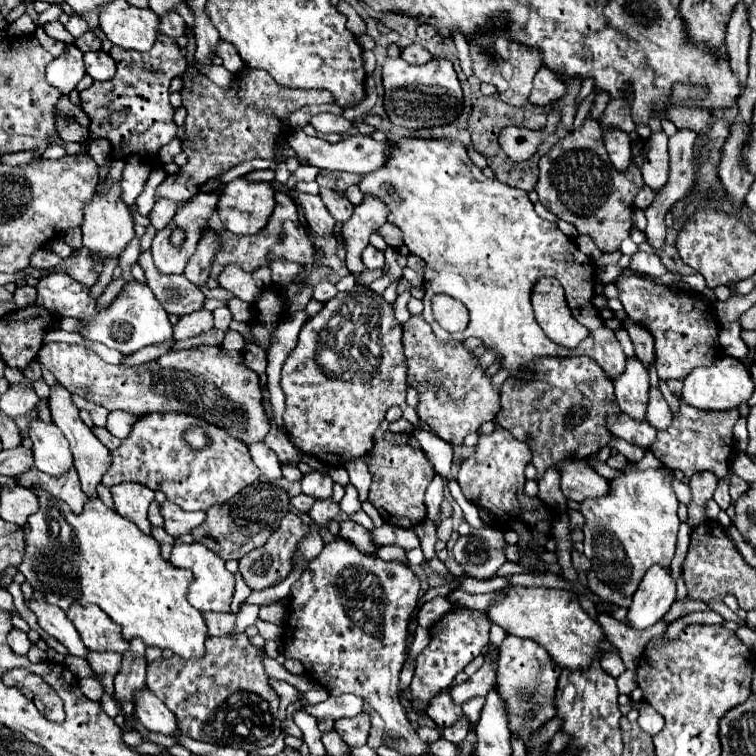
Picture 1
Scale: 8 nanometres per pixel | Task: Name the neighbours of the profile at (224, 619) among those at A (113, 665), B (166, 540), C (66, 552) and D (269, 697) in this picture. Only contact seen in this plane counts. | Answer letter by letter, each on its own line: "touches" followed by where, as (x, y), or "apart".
A: apart
B: apart
C: touches (204, 623)
D: touches (219, 636)

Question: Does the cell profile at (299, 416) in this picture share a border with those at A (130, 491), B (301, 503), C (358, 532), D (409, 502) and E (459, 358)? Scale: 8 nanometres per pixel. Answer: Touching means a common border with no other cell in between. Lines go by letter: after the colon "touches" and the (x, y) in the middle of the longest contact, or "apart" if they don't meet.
A: apart
B: apart
C: apart
D: touches (372, 441)
E: touches (404, 355)

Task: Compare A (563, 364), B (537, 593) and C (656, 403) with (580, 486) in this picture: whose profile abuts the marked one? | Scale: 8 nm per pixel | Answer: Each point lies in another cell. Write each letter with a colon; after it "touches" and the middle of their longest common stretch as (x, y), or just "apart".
A: touches (572, 458)
B: apart
C: apart

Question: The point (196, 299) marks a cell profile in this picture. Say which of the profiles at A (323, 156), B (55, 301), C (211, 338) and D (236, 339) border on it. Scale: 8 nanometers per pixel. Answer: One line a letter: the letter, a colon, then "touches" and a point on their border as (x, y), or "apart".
A: apart
B: touches (156, 298)
C: apart
D: apart

